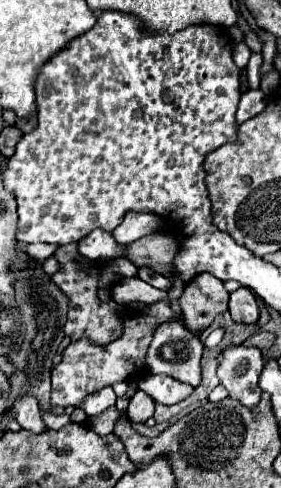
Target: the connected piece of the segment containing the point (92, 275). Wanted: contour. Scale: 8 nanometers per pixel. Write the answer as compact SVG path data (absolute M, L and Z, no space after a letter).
M76 243L70 245L62 245L58 247L58 251L54 253L54 257L60 261L62 269L58 273L52 275L52 279L56 281L56 285L68 295L70 299L70 311L68 311L68 321L64 325L64 331L68 337L72 337L74 341L80 337L88 337L92 339L96 345L108 345L110 341L114 341L116 337L120 337L120 305L116 305L114 301L110 303L100 303L98 299L98 279L100 279L100 269L92 267L88 271L78 269L76 257L80 257L80 253L76 253Z

